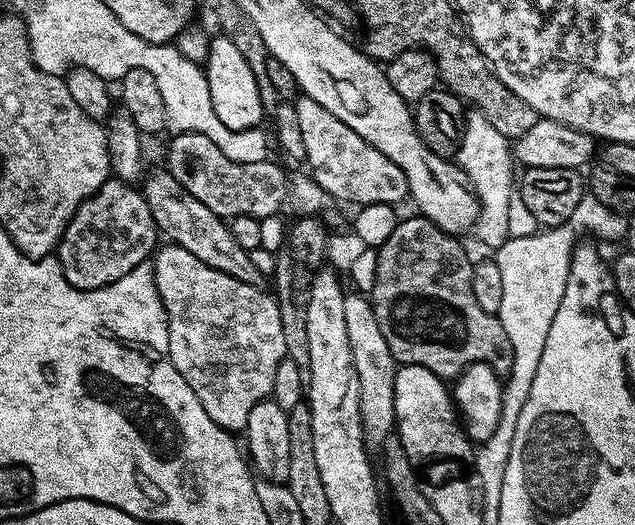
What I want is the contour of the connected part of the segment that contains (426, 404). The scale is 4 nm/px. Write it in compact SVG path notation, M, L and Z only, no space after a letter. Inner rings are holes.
M420 365L398 367L394 386L394 426L411 460L430 459L433 455L442 459L471 458L472 444L460 422L451 388L436 373Z

